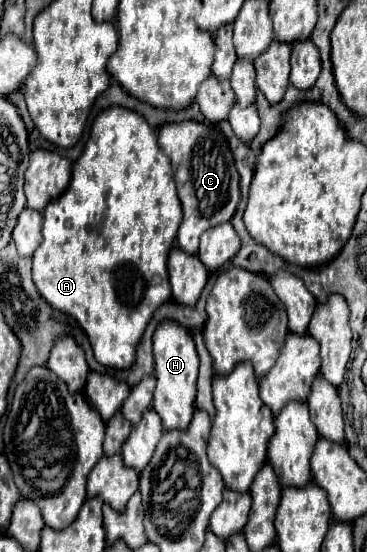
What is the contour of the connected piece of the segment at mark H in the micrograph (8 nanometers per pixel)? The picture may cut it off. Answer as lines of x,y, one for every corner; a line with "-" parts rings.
163,320
153,336
153,356
157,380
153,392
153,408
161,416
165,430
185,430
195,410
195,382
199,368
199,356
191,332
175,320

